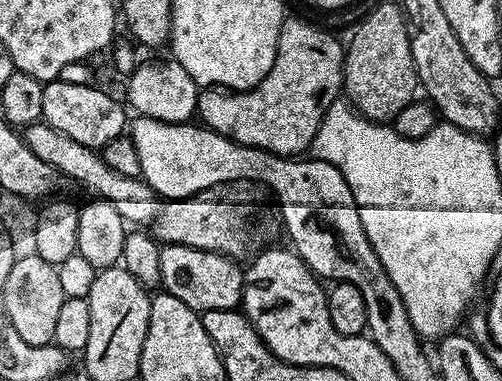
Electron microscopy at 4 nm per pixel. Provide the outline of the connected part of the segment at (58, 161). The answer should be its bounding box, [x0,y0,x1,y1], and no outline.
[25,123,161,226]

